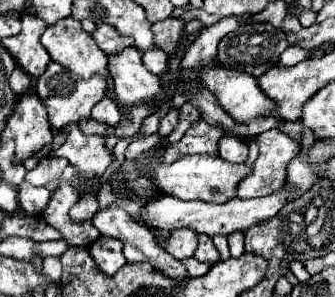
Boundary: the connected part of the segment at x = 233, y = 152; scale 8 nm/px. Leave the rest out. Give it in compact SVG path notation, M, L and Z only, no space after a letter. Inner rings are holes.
M226 132L218 140L218 156L224 158L224 160L228 160L228 162L242 164L246 160L246 156L248 156L248 146L238 136L232 136L232 134Z

